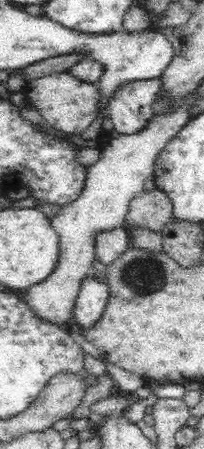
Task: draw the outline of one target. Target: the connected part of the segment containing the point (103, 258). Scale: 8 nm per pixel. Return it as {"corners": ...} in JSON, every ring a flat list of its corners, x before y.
{"corners":[[127,227,99,228,93,238,93,252,99,262,107,264,127,248]]}

